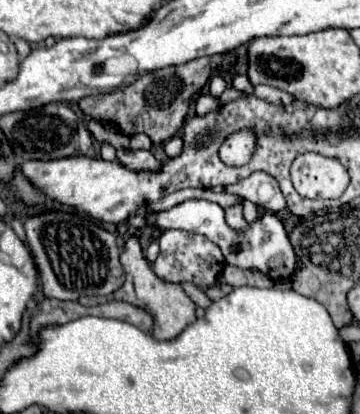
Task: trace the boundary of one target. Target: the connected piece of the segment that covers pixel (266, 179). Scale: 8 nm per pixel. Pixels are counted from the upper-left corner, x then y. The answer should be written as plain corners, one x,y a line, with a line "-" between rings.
254,171
250,177
238,181
236,185
224,187
224,191
240,195
242,199
248,199
248,201
256,203
258,207
264,207
274,213
278,213
286,207
286,201
278,187
276,177
272,177
270,173
264,173
264,171

